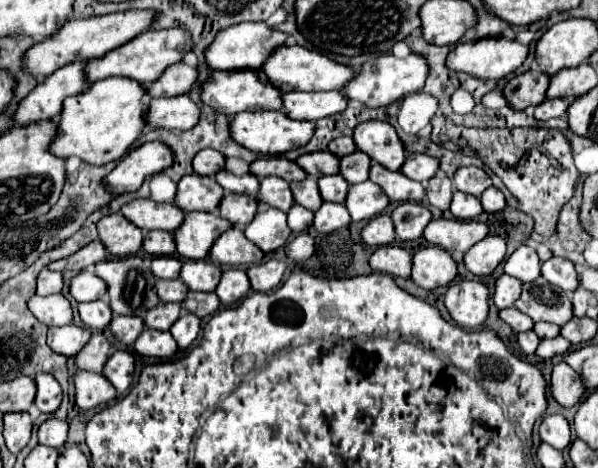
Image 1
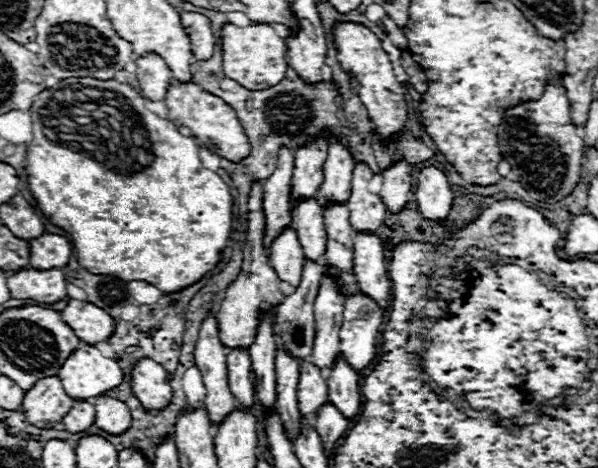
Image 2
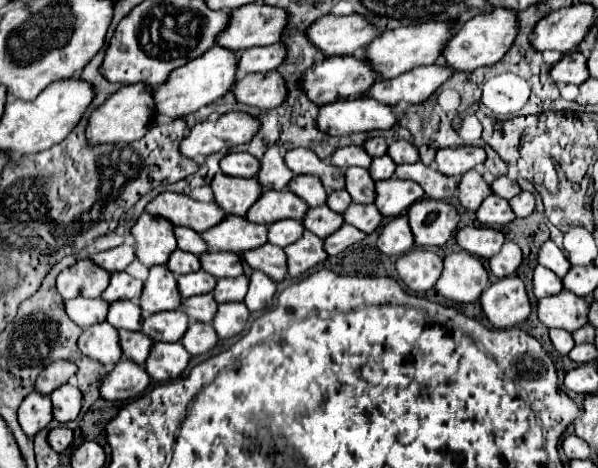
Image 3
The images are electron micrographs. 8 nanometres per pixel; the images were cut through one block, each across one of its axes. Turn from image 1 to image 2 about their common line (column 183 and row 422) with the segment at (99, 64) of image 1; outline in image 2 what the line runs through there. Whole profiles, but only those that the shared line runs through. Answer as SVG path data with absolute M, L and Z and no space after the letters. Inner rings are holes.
M52 376L42 378L34 384L34 388L24 394L24 404L20 410L32 426L50 430L64 418L64 414L68 414L72 406L74 400L64 392L62 382Z

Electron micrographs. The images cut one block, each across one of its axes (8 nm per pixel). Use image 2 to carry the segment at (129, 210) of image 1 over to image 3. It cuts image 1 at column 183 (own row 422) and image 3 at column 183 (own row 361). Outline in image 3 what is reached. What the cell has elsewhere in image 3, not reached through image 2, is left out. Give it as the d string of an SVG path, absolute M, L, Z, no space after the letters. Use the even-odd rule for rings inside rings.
M162 192L148 206L146 212L170 220L174 226L186 226L196 232L206 232L208 228L220 224L228 214L218 208L218 204L198 202L186 194Z

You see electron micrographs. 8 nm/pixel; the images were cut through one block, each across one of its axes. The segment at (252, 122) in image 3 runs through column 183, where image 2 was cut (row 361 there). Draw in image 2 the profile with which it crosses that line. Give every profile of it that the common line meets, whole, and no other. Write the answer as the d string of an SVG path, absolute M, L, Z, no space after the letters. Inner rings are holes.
M142 360L132 372L132 392L144 410L164 410L172 402L168 372L154 360Z

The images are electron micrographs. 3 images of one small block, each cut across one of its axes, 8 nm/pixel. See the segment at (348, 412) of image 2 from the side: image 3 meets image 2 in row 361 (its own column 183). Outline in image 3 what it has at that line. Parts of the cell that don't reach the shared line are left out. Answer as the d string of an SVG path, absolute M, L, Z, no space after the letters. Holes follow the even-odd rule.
M194 322L186 330L186 334L182 336L182 344L186 346L188 352L192 352L192 356L206 354L206 352L210 352L218 344L218 334L216 334L212 324Z

